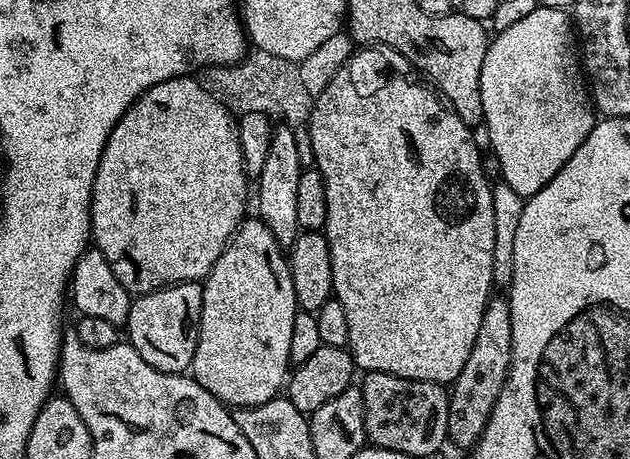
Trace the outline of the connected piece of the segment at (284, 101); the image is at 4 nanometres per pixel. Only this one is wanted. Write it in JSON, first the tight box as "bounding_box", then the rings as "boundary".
{"bounding_box":[197,50,315,127],"boundary":[[[254,50],[246,54],[245,57],[231,66],[206,66],[198,72],[197,80],[213,98],[224,103],[225,108],[236,116],[259,111],[270,117],[279,115],[286,120],[284,122],[288,126],[298,127],[297,125],[304,126],[308,122],[309,112],[313,110],[315,97],[303,87],[301,76],[299,76],[299,63],[281,59],[277,55],[270,55],[261,50]]]}

